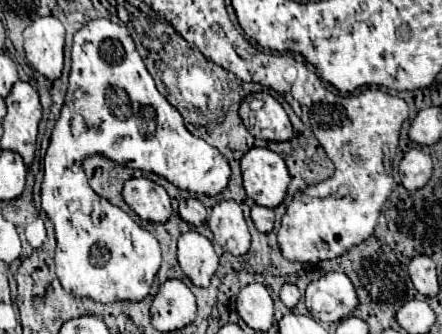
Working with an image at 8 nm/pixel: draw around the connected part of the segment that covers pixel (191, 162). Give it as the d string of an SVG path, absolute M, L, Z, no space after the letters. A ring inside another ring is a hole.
M107 18L91 20L75 34L71 48L69 98L61 110L59 120L55 122L51 142L45 154L41 202L47 218L53 222L57 232L55 266L61 286L75 298L91 298L101 304L125 300L139 302L149 294L155 274L159 272L161 248L153 234L135 224L131 217L117 206L109 204L107 200L99 200L99 196L91 190L83 172L83 160L93 154L101 154L133 170L155 172L157 176L165 176L179 190L189 190L193 194L203 196L221 194L231 178L231 166L225 156L221 156L215 146L209 146L205 140L193 136L185 128L181 114L157 92L155 82L147 72L143 58L135 50L127 28L121 24L113 24ZM75 116L83 120L81 128L73 126Z

